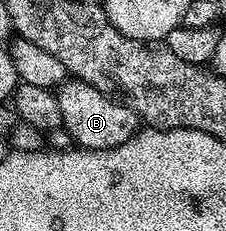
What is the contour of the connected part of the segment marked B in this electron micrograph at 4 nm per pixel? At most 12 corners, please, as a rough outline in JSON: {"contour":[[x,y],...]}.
{"contour":[[86,82],[56,93],[62,127],[86,150],[140,129],[136,112]]}

